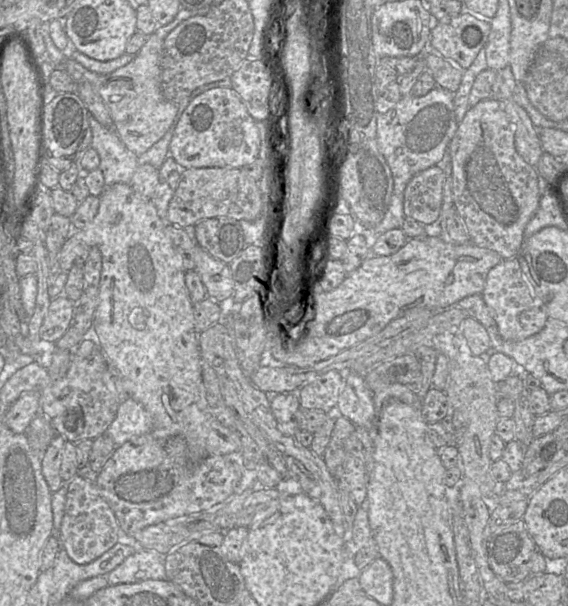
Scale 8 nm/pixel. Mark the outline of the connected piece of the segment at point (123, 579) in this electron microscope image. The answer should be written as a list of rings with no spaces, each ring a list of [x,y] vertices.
[[[138,549],[106,575],[108,584],[130,584],[149,579],[167,579],[165,555],[154,550]]]

